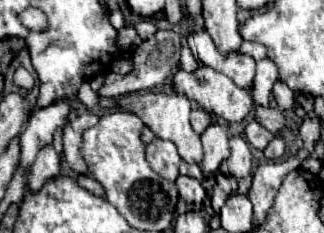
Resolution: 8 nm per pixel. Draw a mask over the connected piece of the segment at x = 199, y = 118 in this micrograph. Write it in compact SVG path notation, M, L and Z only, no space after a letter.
M194 108L192 114L190 114L190 124L192 124L192 128L194 128L196 134L202 134L208 126L214 124L214 118L212 118L210 112L206 112L202 108Z

